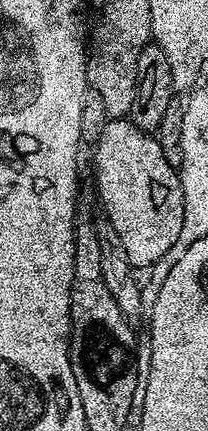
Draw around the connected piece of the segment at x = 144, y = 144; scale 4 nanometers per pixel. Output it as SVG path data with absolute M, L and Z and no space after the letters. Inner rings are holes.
M128 117L109 120L99 136L97 151L97 194L101 197L101 206L105 209L104 217L119 232L119 241L127 251L127 260L134 268L151 268L167 253L167 248L175 244L183 228L185 205L183 188L178 167L172 166L163 156L163 148L156 137L148 130L140 130Z

